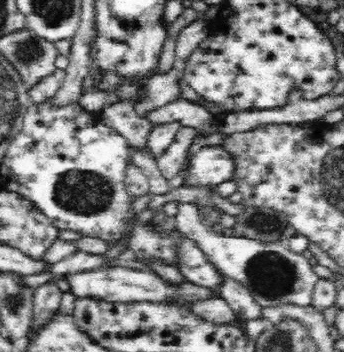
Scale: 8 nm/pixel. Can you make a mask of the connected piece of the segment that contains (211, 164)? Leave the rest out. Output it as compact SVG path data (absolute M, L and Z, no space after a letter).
M222 145L197 146L189 160L185 178L178 179L177 183L185 186L220 184L231 180L235 170L235 156Z

